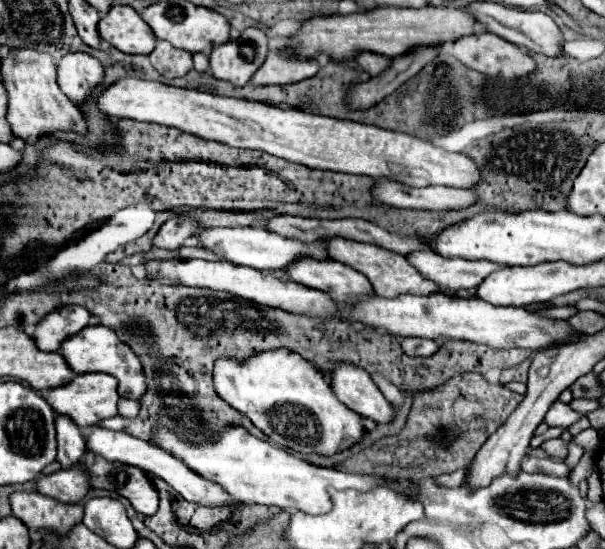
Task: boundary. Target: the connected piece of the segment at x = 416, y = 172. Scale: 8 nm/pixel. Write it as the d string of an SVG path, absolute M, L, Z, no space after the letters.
M120 78L102 88L102 92L96 96L96 106L110 118L132 118L174 126L182 132L206 140L218 140L228 146L264 150L272 156L304 164L308 168L392 178L408 186L440 184L452 188L472 188L478 182L478 168L464 154L434 148L432 144L402 132L390 132L352 120L308 114L294 108L278 108L252 100L216 96L210 92L176 88L140 78Z

